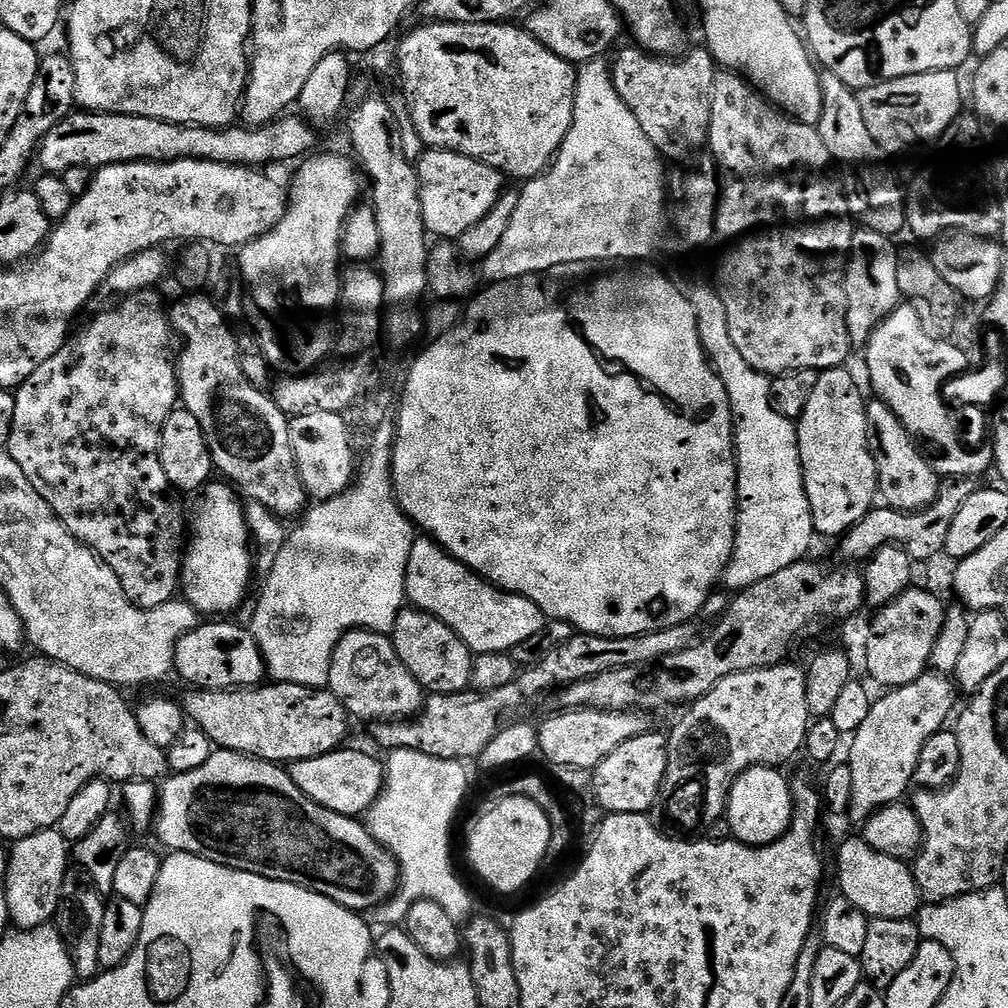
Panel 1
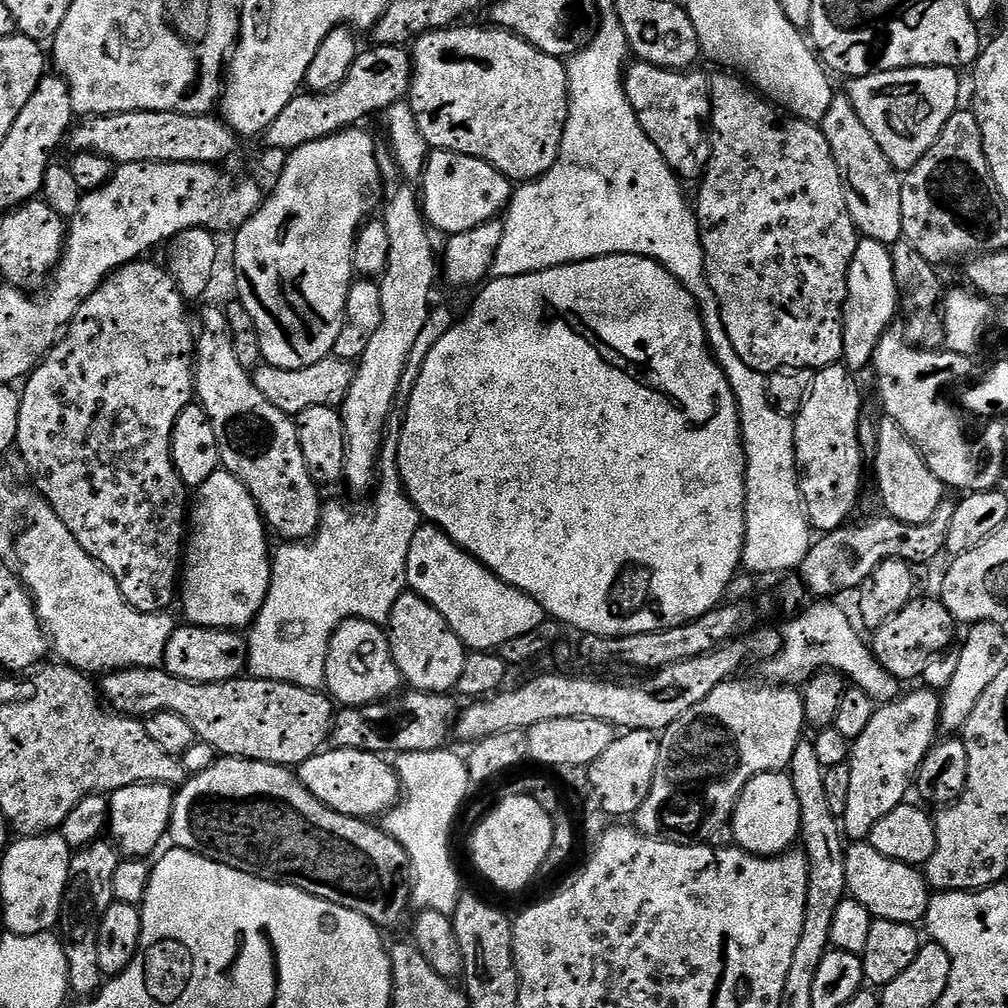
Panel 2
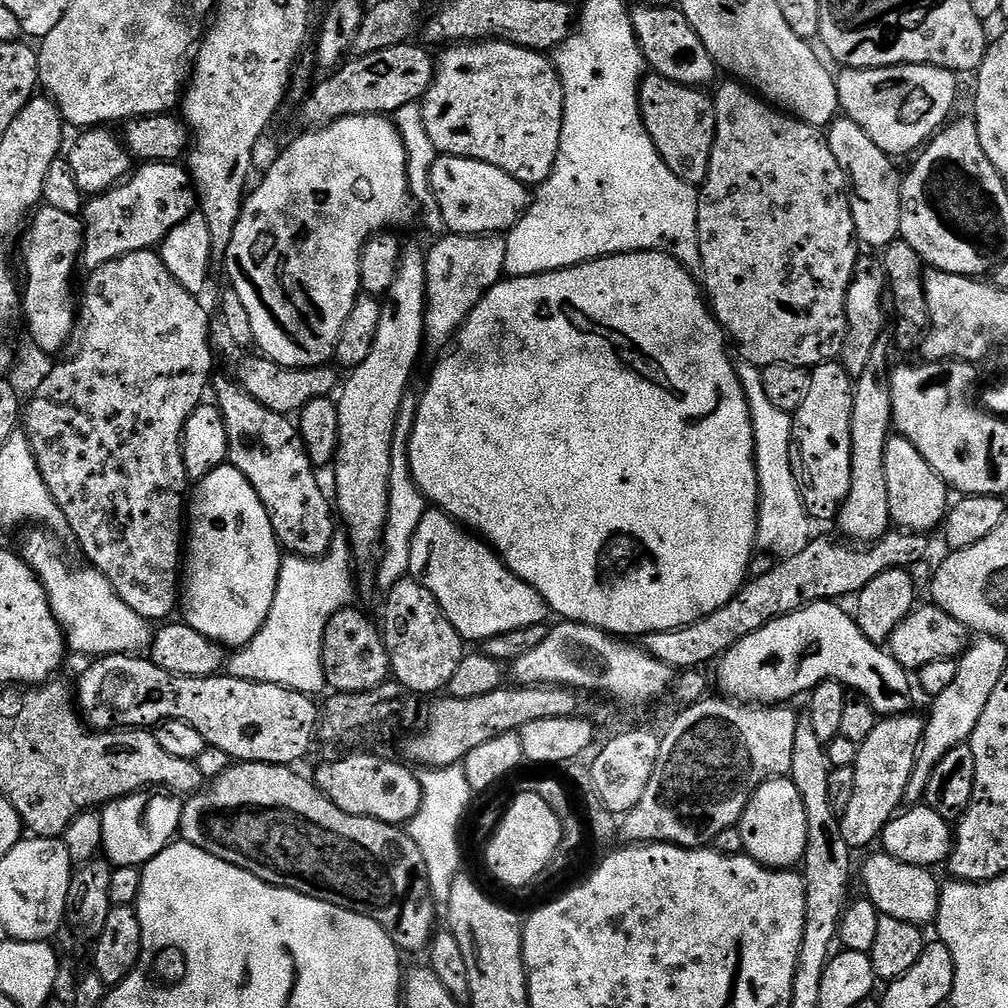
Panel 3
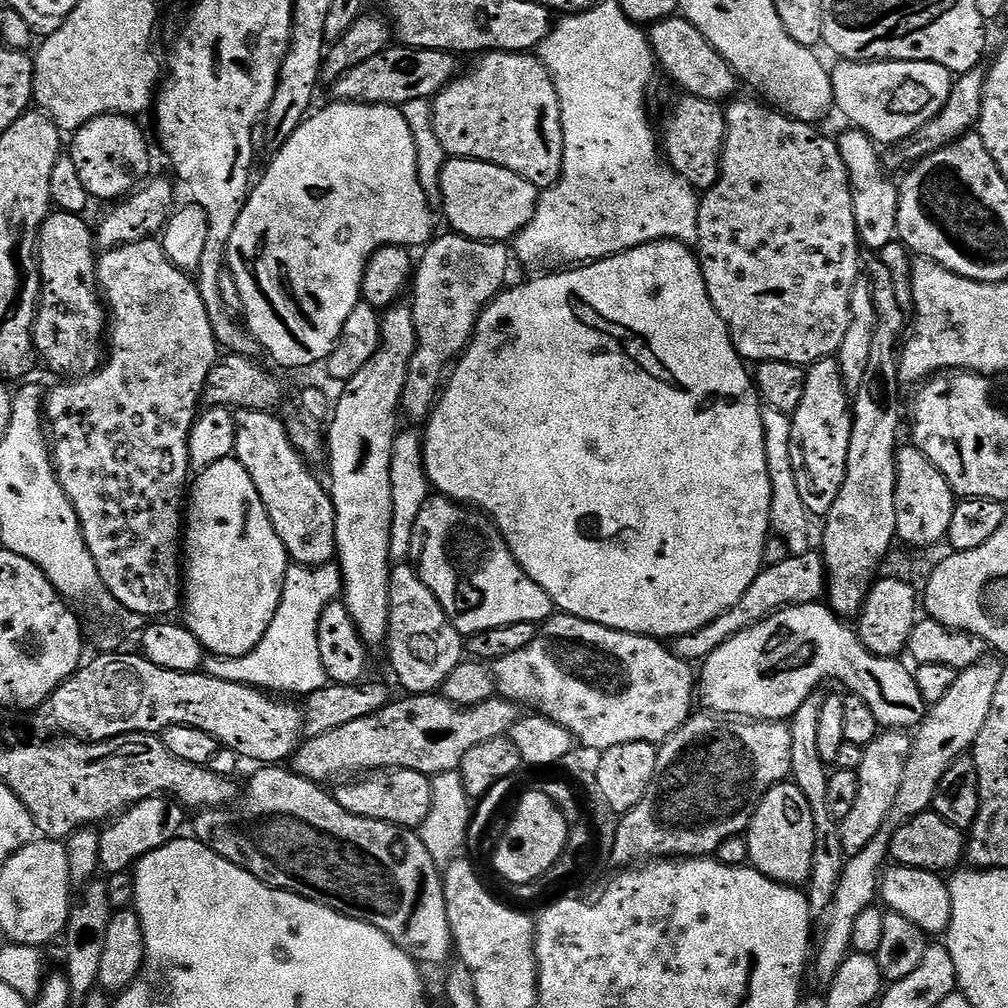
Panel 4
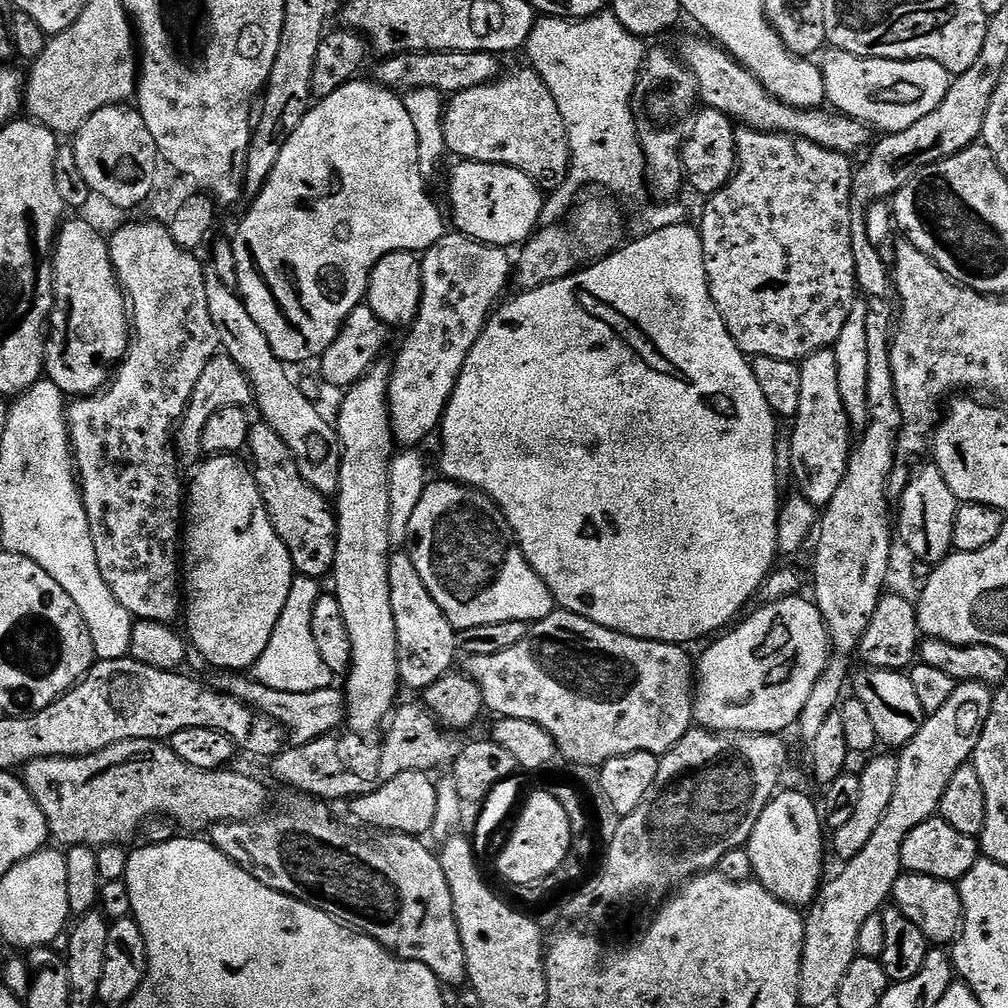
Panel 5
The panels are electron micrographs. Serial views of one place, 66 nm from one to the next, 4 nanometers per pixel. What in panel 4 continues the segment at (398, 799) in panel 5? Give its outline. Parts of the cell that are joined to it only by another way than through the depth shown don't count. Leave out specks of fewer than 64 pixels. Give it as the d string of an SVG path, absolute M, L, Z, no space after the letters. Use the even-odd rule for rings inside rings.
M405 768L373 772L363 778L337 783L335 788L334 795L342 810L362 818L397 824L400 828L409 830L419 829L432 809L431 779Z

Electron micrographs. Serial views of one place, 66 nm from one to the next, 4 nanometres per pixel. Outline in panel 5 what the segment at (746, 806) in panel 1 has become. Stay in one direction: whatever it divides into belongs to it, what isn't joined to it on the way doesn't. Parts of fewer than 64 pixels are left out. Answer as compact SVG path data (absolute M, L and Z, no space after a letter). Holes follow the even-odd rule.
M777 791L762 810L746 847L755 879L763 888L787 904L808 906L817 899L825 879L826 828L817 801L815 804L804 792L784 791Z

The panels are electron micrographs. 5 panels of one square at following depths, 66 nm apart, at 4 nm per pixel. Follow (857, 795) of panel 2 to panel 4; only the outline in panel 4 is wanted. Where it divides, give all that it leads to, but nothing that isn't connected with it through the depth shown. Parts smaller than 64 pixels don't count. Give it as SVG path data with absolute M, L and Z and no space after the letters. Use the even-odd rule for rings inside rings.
M884 730L874 738L874 742L865 744L863 749L862 764L856 771L858 798L854 801L854 810L850 810L845 820L839 821L845 857L866 850L874 834L878 834L891 817L894 801L898 798L898 789L902 786L902 777L906 774L906 762L912 749L912 736L904 730Z

